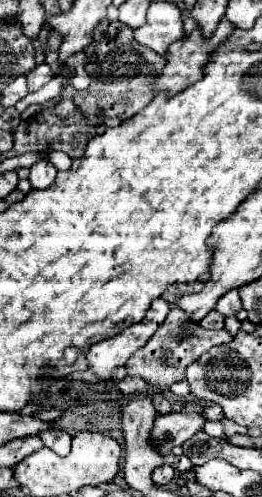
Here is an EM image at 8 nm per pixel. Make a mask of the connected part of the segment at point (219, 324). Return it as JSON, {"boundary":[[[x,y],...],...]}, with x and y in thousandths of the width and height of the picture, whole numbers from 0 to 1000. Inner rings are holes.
{"boundary":[[[809,624],[809,628],[763,648],[763,656],[771,656],[771,660],[855,660],[855,640],[847,640],[824,624]]]}

